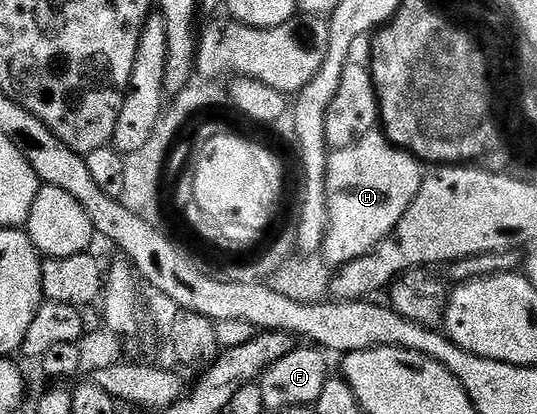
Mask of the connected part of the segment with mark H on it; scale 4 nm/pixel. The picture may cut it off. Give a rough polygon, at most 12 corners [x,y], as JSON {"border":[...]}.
{"border":[[377,129],[333,150],[324,263],[345,266],[393,232],[420,161]]}

